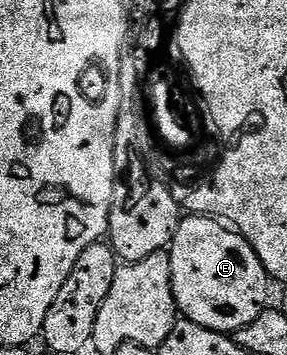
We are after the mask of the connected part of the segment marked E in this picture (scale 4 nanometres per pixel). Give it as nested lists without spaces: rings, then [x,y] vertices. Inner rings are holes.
[[[185,215],[176,228],[168,257],[176,307],[183,319],[215,332],[234,334],[265,311],[268,271],[247,238],[227,223],[211,216]]]

